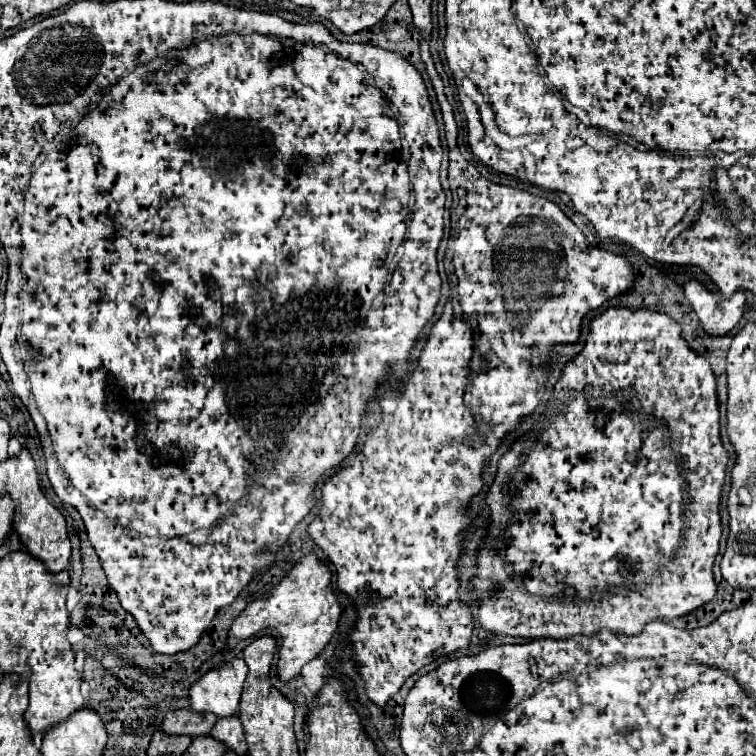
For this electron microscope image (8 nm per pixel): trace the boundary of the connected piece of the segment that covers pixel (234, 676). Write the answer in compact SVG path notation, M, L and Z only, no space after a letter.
M236 657L230 663L202 675L190 689L192 711L214 713L216 717L236 715L246 673L248 669L244 659Z

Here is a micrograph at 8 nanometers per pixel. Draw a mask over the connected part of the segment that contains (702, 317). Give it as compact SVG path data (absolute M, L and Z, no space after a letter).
M692 279L684 287L686 299L692 305L694 313L706 335L710 337L724 337L728 335L744 315L744 293L734 293L728 301L718 303L714 293L708 291L702 283Z

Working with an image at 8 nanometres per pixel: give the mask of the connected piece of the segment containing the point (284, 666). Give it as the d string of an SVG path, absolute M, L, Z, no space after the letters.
M314 555L302 557L282 581L268 591L266 597L252 601L232 623L226 649L264 629L274 629L280 637L280 655L276 675L280 681L294 679L302 667L312 661L330 641L338 627L342 607L330 587L330 569Z

